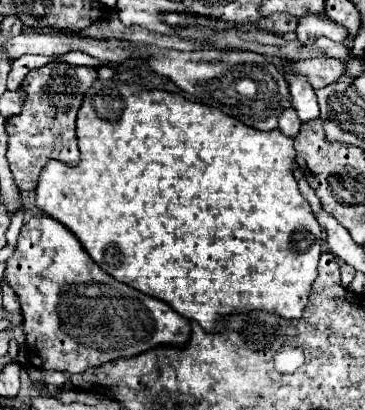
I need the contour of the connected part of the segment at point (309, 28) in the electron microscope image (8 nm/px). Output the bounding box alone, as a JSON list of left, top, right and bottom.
[297,17,347,45]

